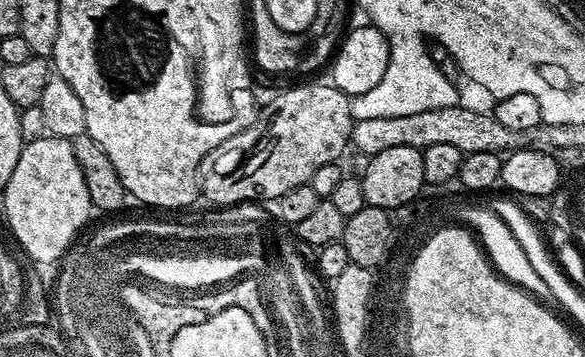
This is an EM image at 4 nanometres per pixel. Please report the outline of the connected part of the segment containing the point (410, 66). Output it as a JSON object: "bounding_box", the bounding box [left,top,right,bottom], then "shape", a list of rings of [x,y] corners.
{"bounding_box":[352,17,457,119],"shape":[[[387,17],[377,18],[374,26],[386,37],[388,42],[388,64],[386,73],[382,73],[382,81],[370,89],[370,93],[362,93],[352,99],[352,118],[370,119],[376,117],[407,117],[409,113],[422,113],[425,109],[446,109],[457,106],[456,99],[457,84],[451,83],[442,74],[438,73],[434,61],[431,60],[429,44],[426,42],[430,33],[423,29],[414,29],[410,25],[394,25],[393,20]]]}

